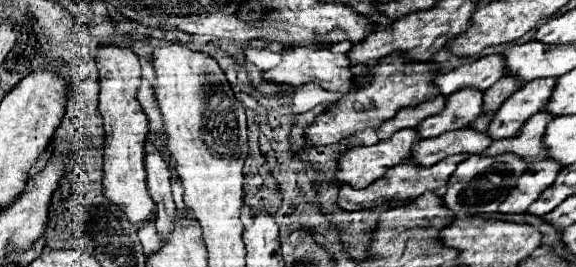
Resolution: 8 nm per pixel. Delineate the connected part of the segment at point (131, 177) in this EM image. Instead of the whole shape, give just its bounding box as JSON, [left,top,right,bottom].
[96,43,154,227]

